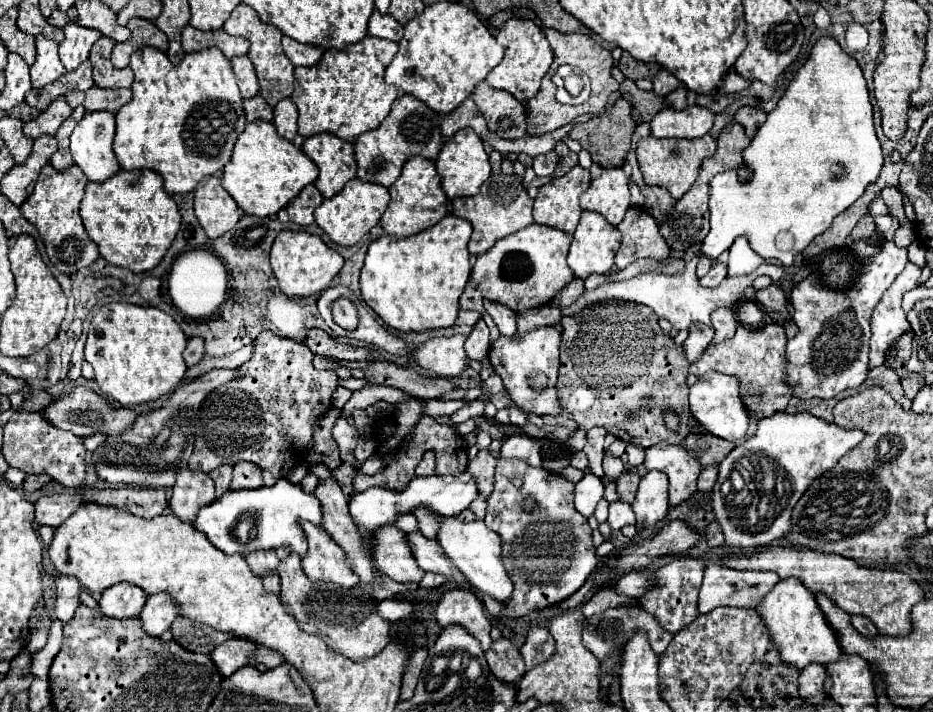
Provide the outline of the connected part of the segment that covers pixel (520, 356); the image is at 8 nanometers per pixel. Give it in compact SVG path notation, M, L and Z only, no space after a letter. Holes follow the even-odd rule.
M538 327L534 331L528 331L520 339L510 339L510 337L500 335L490 345L488 357L494 367L494 373L500 375L512 401L526 413L558 415L562 411L558 395L556 395L556 377L558 377L558 365L560 365L558 347L560 347L560 331L556 327ZM532 371L544 371L548 375L550 383L544 391L534 391L528 387L528 373L532 373Z

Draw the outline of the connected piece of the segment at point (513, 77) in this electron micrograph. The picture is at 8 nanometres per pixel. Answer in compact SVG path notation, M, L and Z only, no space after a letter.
M510 19L506 21L506 25L500 29L498 33L498 43L504 45L504 59L500 61L500 65L496 65L494 71L488 73L486 81L490 87L494 89L502 89L512 93L518 101L526 103L528 99L532 99L538 89L540 89L540 81L544 79L544 75L550 69L550 61L552 61L552 49L546 41L544 31L534 25L528 19Z

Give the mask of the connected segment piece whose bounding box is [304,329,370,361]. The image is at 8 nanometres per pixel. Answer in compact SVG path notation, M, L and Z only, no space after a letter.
M312 329L308 333L308 337L304 339L306 347L314 353L314 355L322 355L322 357L332 357L338 361L370 361L370 349L366 347L352 347L352 345L344 345L338 339L330 337L326 331L322 329Z

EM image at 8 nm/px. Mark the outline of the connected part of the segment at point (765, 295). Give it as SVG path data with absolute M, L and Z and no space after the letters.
M770 285L766 289L758 289L754 301L764 307L764 311L768 311L768 317L774 323L784 325L786 321L790 321L790 313L788 313L788 299L784 295L784 291L778 285Z

